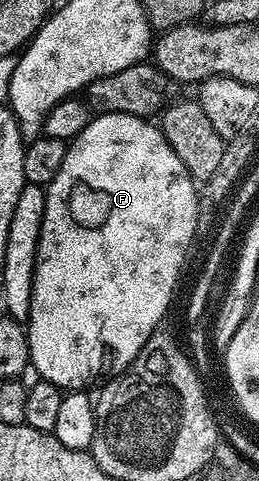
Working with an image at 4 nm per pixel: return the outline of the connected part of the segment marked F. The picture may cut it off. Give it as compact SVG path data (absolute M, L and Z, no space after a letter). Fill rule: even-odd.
M97 114L90 117L83 130L68 143L68 147L67 156L63 156L63 168L59 168L59 176L51 180L45 191L46 210L43 212L42 232L38 240L27 333L32 369L34 371L37 369L41 373L38 375L44 381L60 386L62 391L85 392L90 389L88 386L96 387L102 380L124 374L127 367L135 360L135 356L139 356L143 344L147 344L153 331L164 323L161 321L169 310L173 289L181 278L184 254L196 232L199 190L187 168L183 168L183 160L179 160L171 144L167 144L160 125L144 118L136 118L130 114Z

